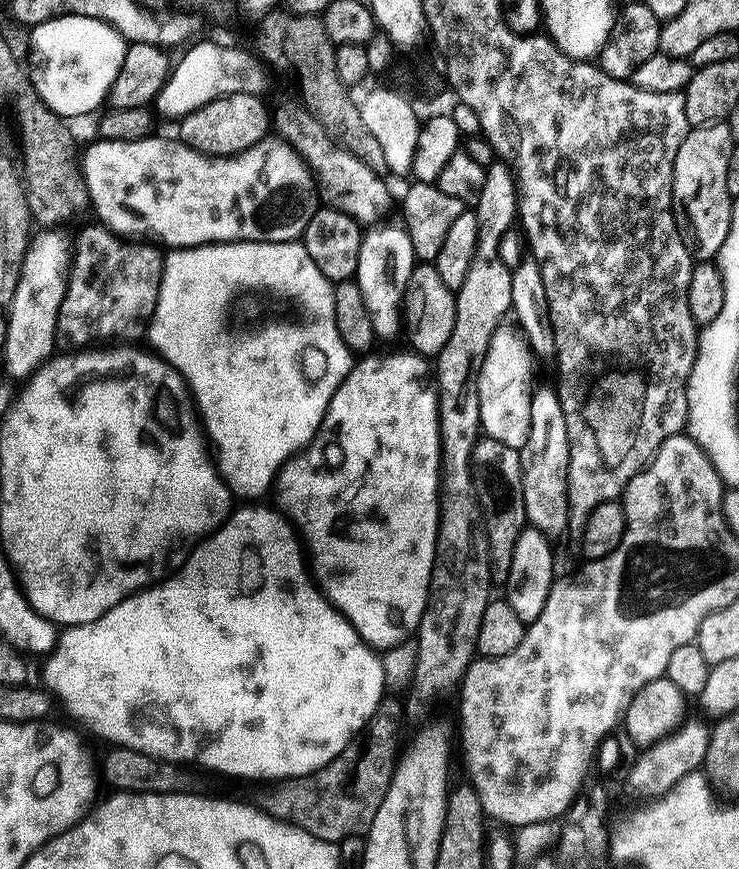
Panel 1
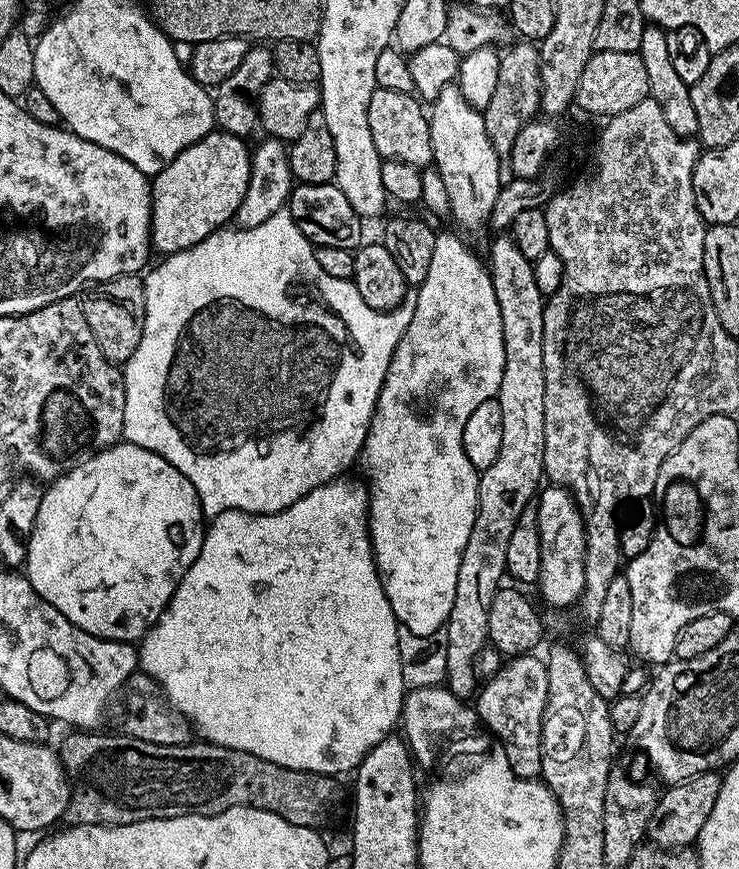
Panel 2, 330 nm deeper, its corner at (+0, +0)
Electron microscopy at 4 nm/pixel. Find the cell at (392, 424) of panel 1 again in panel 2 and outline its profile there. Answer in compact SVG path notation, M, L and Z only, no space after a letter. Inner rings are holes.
M441 231L434 242L434 258L430 258L430 270L426 278L415 289L416 305L414 318L410 326L406 326L406 334L398 342L394 354L390 358L388 373L384 385L380 387L376 409L366 434L364 449L359 459L364 460L364 472L368 475L366 487L370 497L370 531L372 533L372 552L376 555L376 569L382 582L382 590L386 590L386 598L396 615L396 622L406 626L416 635L434 635L436 631L447 625L450 618L450 606L454 606L454 586L458 586L458 566L462 562L462 550L466 550L466 538L470 538L470 530L476 517L478 502L478 486L480 472L472 465L464 452L464 427L482 402L495 397L498 386L502 382L502 370L506 366L506 346L502 338L502 314L498 306L498 298L494 298L492 276L489 274L483 259L478 260L474 253L452 232Z

